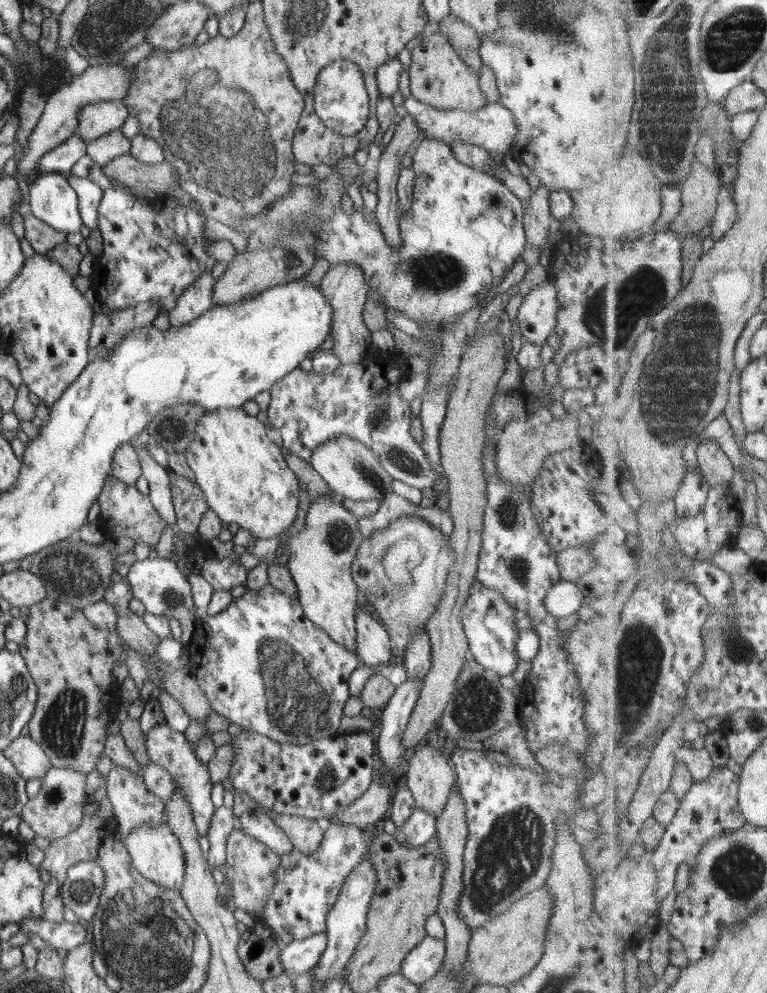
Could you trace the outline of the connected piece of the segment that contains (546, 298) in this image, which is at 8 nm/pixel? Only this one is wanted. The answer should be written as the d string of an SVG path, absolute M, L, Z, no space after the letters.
M552 278L531 290L516 304L516 315L524 340L542 346L555 331L559 302Z

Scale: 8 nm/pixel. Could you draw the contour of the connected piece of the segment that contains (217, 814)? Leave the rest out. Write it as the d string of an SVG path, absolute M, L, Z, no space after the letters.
M225 806L215 808L207 836L210 842L207 860L211 870L221 869L221 866L225 865L226 846L234 830L235 822L236 817L232 809Z

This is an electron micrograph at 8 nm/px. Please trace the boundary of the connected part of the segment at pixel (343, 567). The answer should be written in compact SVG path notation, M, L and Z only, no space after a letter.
M334 495L321 496L308 509L306 525L292 537L287 537L290 552L287 566L297 586L296 597L304 615L338 644L357 655L356 605L360 592L352 576L352 562L364 540L357 517L341 505Z

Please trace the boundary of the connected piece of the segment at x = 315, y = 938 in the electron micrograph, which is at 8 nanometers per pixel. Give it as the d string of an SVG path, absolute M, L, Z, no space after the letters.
M313 934L300 940L293 940L288 945L280 946L280 964L284 974L295 976L316 967L326 951L327 934Z

